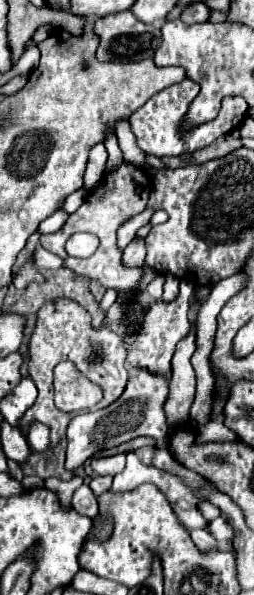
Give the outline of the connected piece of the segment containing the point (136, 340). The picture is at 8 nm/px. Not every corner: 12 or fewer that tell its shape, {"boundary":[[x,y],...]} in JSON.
{"boundary":[[192,282],[174,302],[148,304],[138,334],[126,334],[126,364],[171,378],[188,318]]}

